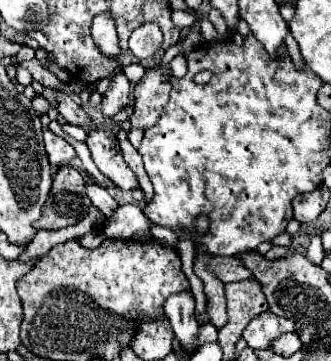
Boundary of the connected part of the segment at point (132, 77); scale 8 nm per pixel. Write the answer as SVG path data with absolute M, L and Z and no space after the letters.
M135 63L124 67L123 71L130 82L138 83L145 74L146 69L141 64Z

